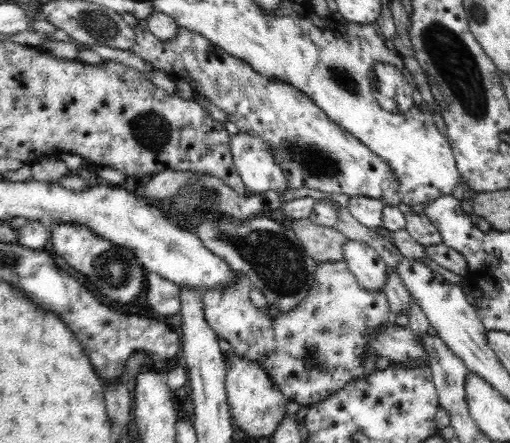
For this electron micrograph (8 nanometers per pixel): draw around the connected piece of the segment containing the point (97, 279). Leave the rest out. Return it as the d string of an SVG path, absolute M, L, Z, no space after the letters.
M51 224L51 243L57 255L61 255L73 271L85 275L105 297L119 305L135 301L145 289L146 273L136 254L129 248L115 245L95 235L83 226Z

